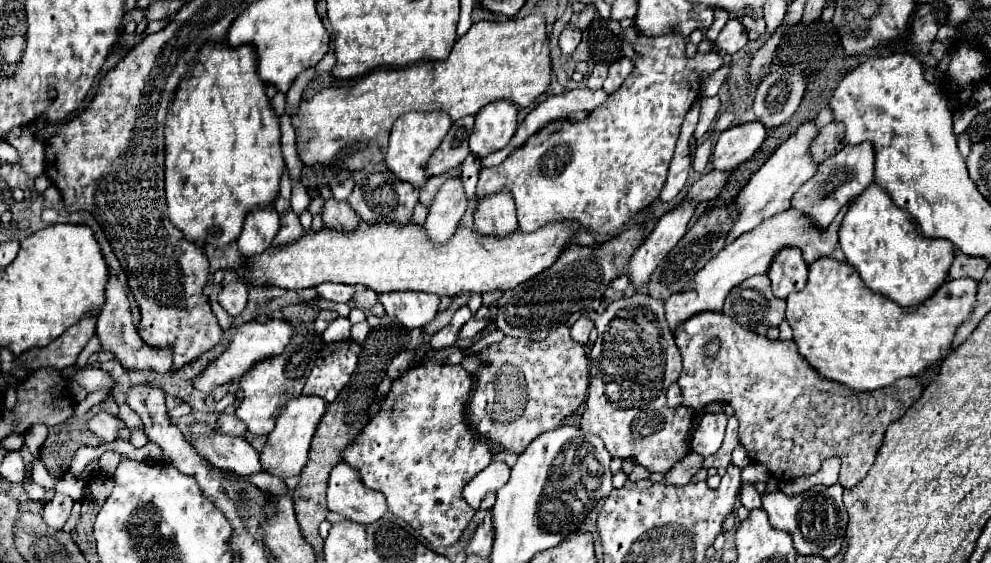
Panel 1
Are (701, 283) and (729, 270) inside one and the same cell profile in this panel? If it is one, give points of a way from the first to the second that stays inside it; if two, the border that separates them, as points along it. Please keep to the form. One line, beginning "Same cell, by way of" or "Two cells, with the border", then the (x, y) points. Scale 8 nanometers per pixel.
Same cell, by way of (715, 274)

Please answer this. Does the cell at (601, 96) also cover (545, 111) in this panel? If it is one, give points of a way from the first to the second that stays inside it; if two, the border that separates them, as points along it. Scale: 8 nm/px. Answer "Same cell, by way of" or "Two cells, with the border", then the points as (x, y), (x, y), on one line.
Same cell, by way of (600, 97)

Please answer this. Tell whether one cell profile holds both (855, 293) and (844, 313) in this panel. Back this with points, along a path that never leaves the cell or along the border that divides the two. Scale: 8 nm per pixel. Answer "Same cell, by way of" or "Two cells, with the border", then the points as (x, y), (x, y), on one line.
Same cell, by way of (847, 300)

